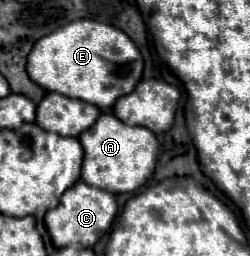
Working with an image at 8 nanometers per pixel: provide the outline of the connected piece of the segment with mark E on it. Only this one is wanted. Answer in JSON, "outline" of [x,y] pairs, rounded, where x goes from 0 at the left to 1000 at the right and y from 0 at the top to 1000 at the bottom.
{"outline":[[[368,74],[288,82],[176,152],[144,160],[112,215],[112,293],[184,355],[224,355],[288,387],[384,402],[384,418],[448,418],[480,371],[512,371],[568,301],[576,238],[496,121]]]}

